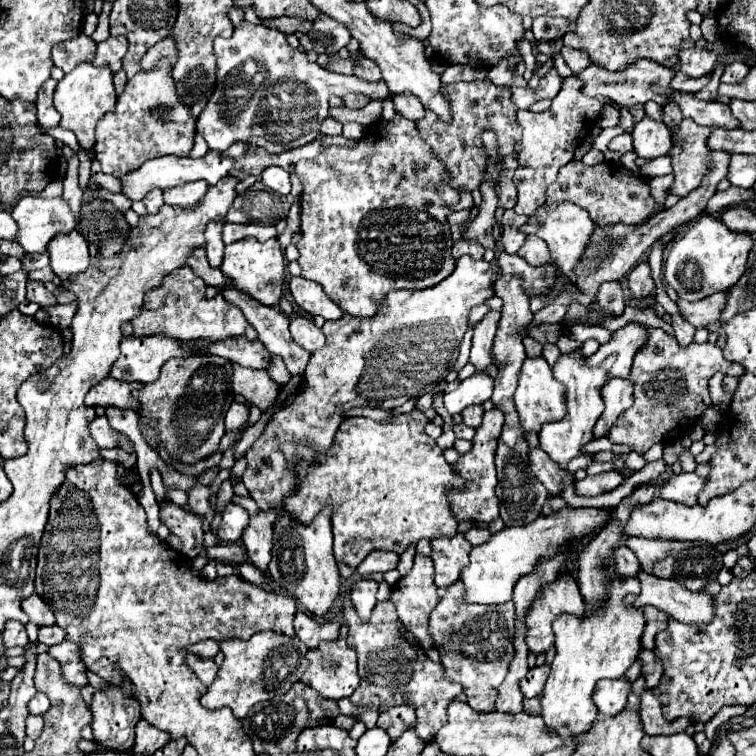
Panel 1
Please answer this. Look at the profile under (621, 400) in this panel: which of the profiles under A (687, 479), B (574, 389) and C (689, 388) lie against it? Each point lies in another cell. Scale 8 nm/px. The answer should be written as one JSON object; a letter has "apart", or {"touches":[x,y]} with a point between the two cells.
{"A":"apart","B":{"touches":[603,409]},"C":{"touches":[626,408]}}

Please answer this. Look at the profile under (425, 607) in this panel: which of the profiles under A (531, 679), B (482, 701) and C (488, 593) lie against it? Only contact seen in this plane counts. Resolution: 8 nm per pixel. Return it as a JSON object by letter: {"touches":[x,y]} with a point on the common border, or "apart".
{"A":"apart","B":{"touches":[428,624]},"C":"apart"}

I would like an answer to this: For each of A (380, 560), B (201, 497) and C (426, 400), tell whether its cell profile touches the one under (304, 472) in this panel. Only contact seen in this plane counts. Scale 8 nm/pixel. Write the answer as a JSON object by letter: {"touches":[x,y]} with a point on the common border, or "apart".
{"A":{"touches":[374,550]},"B":"apart","C":{"touches":[423,413]}}

